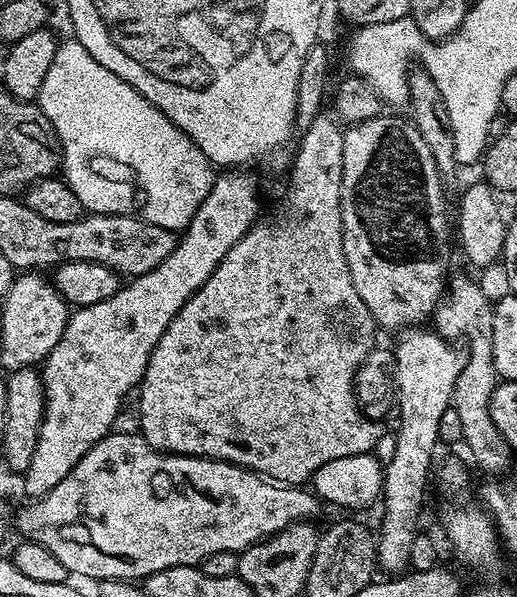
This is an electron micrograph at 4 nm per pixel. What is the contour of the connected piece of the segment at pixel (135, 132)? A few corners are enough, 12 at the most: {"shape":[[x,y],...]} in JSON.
{"shape":[[62,41],[36,101],[90,214],[184,231],[213,163]]}

